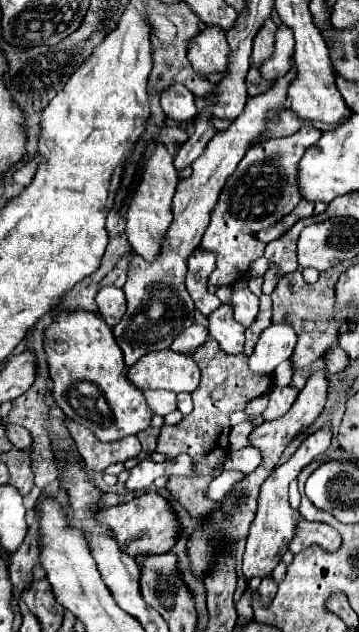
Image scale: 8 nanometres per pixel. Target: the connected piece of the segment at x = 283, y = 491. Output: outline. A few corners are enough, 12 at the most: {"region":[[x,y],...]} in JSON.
{"region":[[323,428],[263,482],[243,574],[269,576],[301,516],[287,486],[331,446]]}

